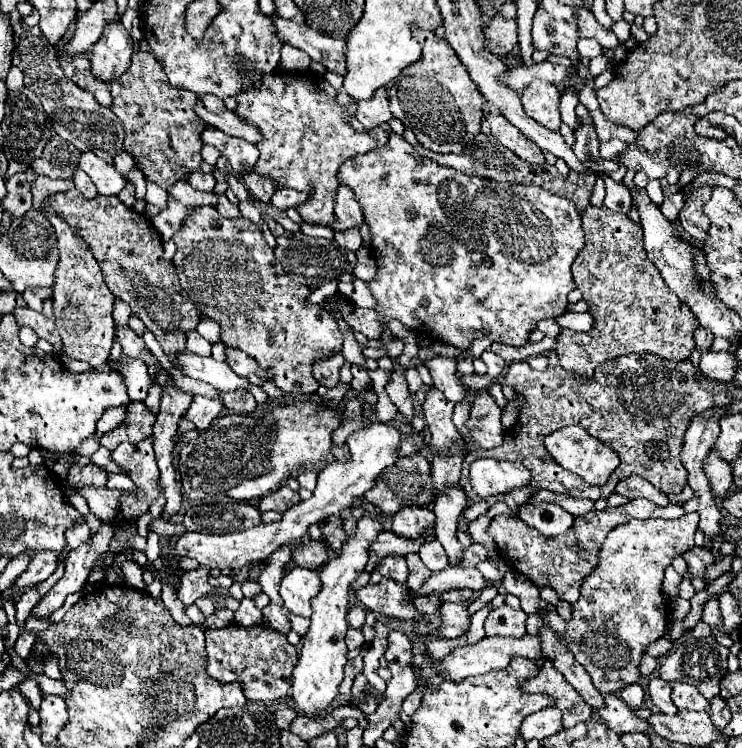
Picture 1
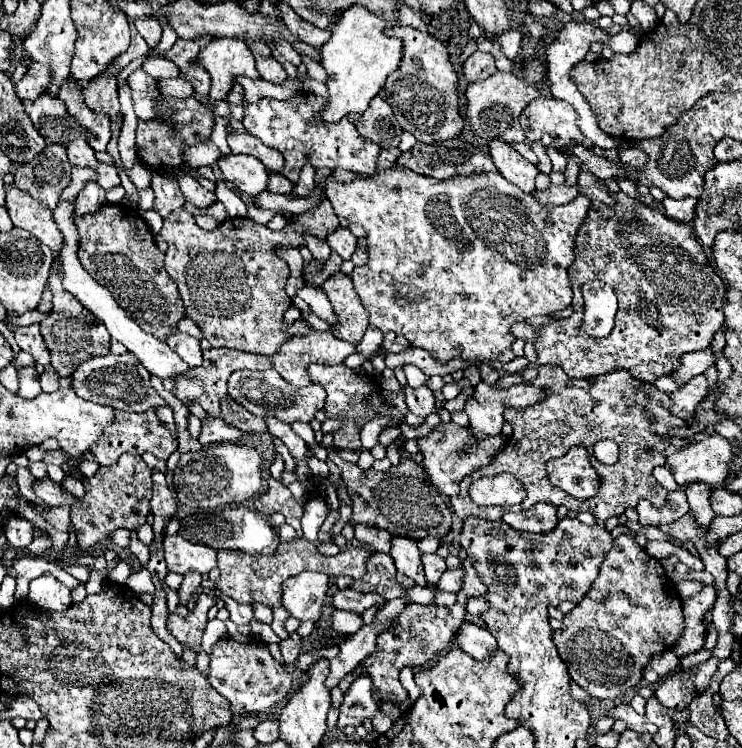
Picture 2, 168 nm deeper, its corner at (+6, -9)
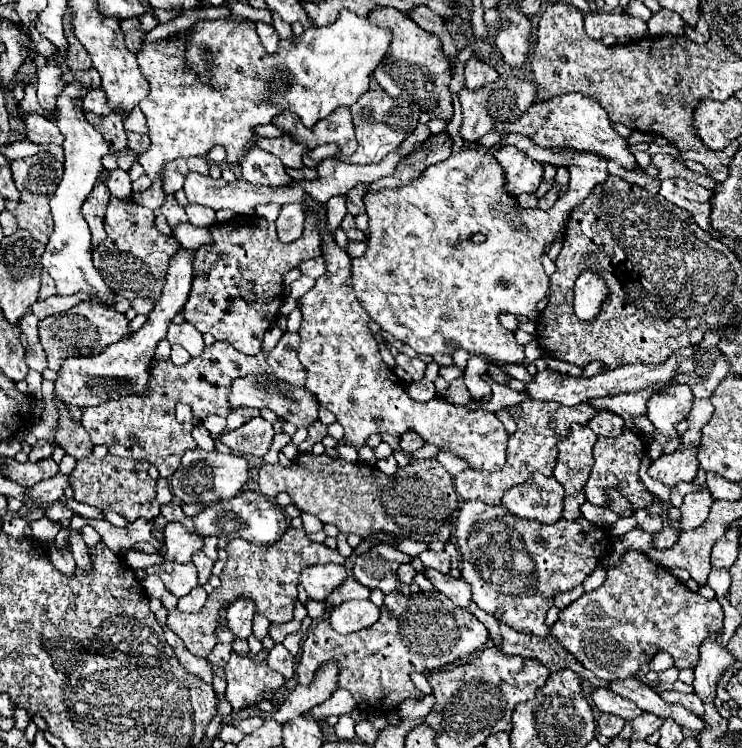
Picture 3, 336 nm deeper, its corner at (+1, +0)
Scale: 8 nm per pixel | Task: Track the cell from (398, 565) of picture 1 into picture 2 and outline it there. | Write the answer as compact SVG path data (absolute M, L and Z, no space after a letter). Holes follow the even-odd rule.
M374 552L368 558L366 574L352 584L358 592L378 592L384 600L398 598L402 594L402 586L396 582L396 566L392 556Z

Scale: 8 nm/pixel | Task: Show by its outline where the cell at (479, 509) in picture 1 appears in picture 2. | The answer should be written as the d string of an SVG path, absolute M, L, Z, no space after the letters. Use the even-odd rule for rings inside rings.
M426 536L426 538L418 540L418 548L420 548L422 554L436 552L436 548L440 546L440 542L442 542L442 536Z

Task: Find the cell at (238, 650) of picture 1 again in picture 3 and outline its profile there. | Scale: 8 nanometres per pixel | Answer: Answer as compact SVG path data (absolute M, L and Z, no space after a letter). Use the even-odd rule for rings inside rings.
M231 655L229 663L225 665L227 675L227 701L233 709L243 707L245 703L257 703L269 689L285 687L285 679L273 673L267 665L253 663L249 657Z

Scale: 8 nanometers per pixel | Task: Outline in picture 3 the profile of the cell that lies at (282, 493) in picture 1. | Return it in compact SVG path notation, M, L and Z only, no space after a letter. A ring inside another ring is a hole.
M299 453L291 465L261 465L259 469L259 489L265 497L275 499L277 493L285 491L291 495L293 503L303 511L315 515L321 523L335 525L341 533L349 535L355 533L359 537L367 537L377 531L385 531L395 537L413 539L413 541L441 541L447 543L451 537L451 515L459 507L453 477L447 473L447 469L437 459L411 459L411 463L403 469L399 469L395 475L385 475L377 471L375 467L367 467L361 463L347 463L343 459L331 459L325 453L313 455L313 453Z

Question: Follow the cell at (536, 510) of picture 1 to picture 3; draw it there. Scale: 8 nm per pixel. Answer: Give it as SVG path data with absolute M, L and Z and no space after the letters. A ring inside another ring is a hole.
M533 473L525 483L511 487L501 503L519 517L539 523L555 523L561 519L565 489L555 477Z

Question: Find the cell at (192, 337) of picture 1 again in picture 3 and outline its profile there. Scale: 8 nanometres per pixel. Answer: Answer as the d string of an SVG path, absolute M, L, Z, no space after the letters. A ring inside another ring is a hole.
M171 323L169 329L167 329L167 339L169 339L171 345L177 343L177 345L185 347L191 357L199 357L205 349L201 333L191 323L181 323L181 325Z

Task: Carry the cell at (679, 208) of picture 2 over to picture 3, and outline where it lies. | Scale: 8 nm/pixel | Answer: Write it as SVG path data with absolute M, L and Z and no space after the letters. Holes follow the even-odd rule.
M677 177L677 179L665 179L665 181L661 181L661 191L659 193L669 203L673 203L673 205L677 205L681 209L687 209L693 215L695 223L703 231L707 231L711 237L715 237L715 239L723 237L711 225L711 191L709 189Z

